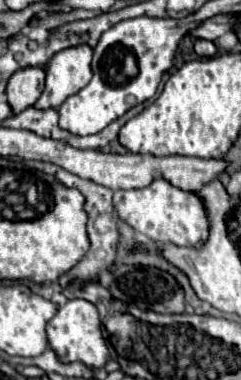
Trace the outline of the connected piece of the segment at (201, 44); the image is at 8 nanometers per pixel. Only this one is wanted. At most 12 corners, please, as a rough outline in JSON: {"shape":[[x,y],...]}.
{"shape":[[206,39],[194,41],[194,51],[200,57],[216,55],[216,45]]}

